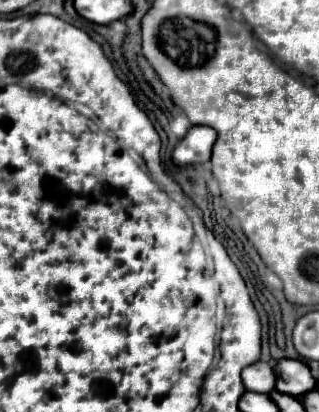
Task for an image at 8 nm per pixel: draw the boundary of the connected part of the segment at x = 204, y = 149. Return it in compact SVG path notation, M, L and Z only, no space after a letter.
M193 126L187 136L173 150L175 166L205 164L211 158L211 148L217 140L217 132L209 126Z

